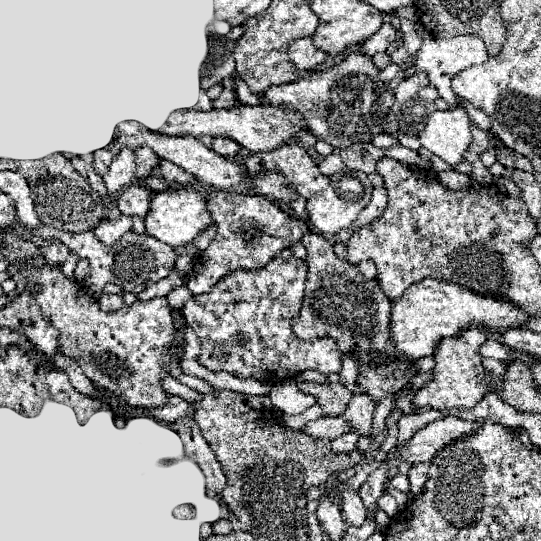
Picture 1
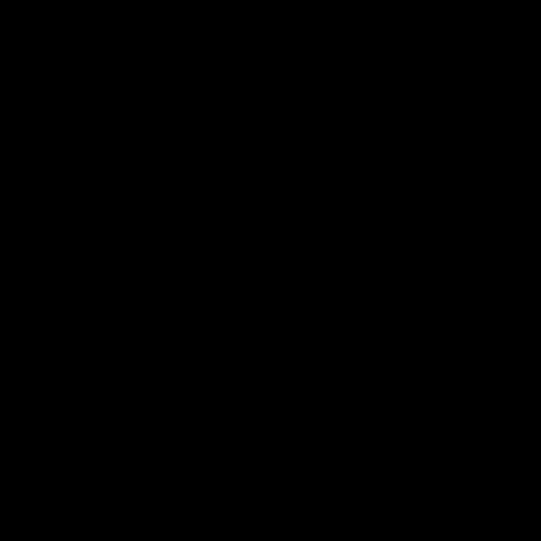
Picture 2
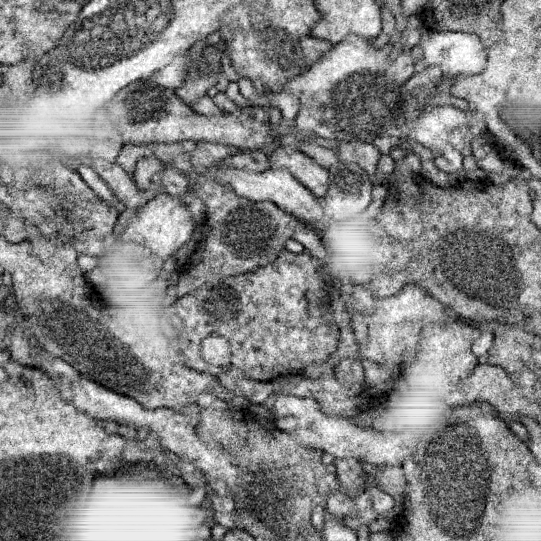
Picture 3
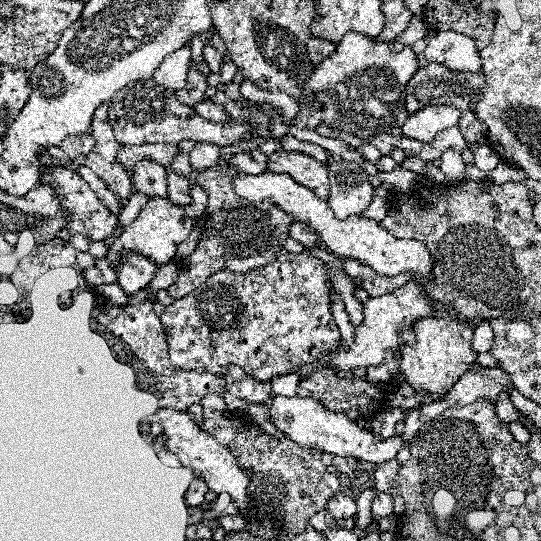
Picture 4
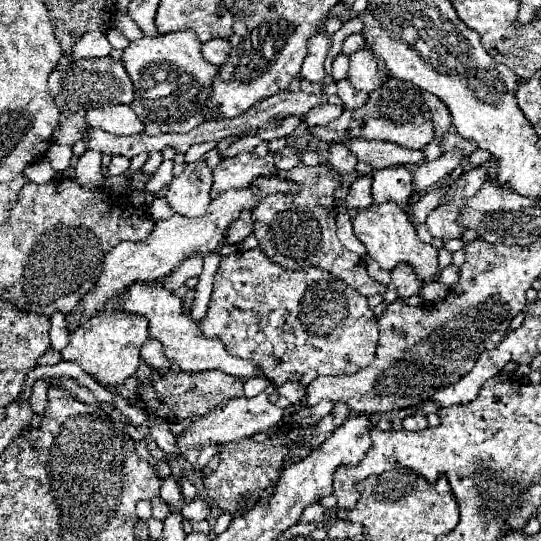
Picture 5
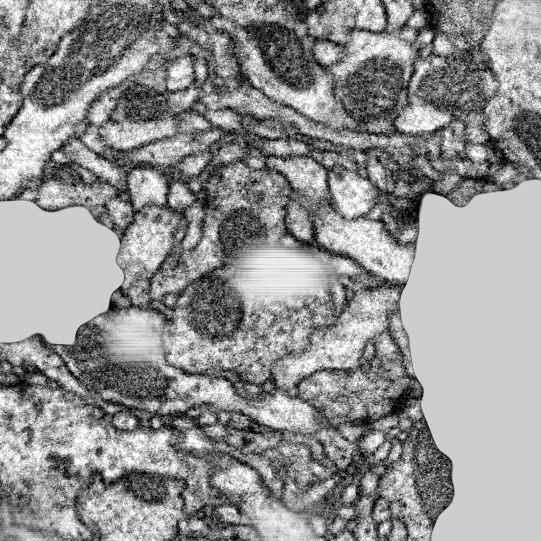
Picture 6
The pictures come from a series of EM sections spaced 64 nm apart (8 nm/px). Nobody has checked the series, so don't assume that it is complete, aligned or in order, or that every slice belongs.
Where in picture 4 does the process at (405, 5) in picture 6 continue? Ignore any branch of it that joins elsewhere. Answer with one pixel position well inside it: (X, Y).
(397, 17)

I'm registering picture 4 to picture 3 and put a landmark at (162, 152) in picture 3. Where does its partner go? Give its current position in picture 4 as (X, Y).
(162, 152)

